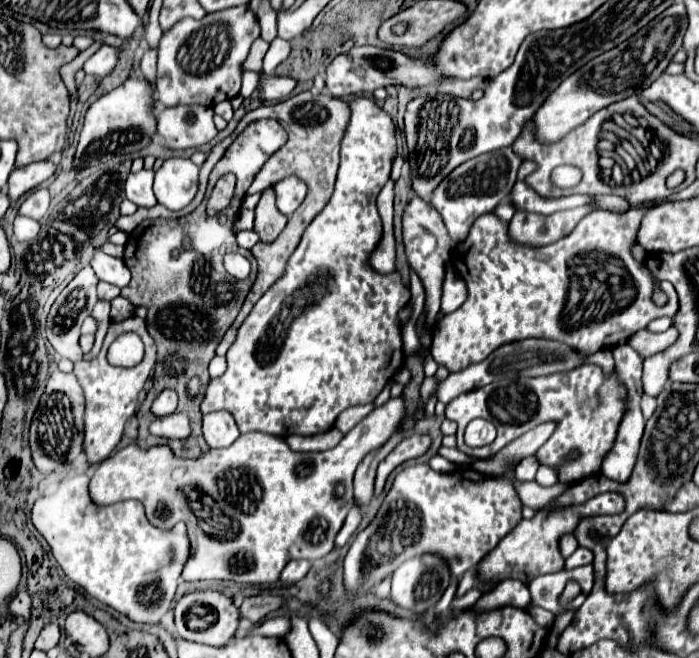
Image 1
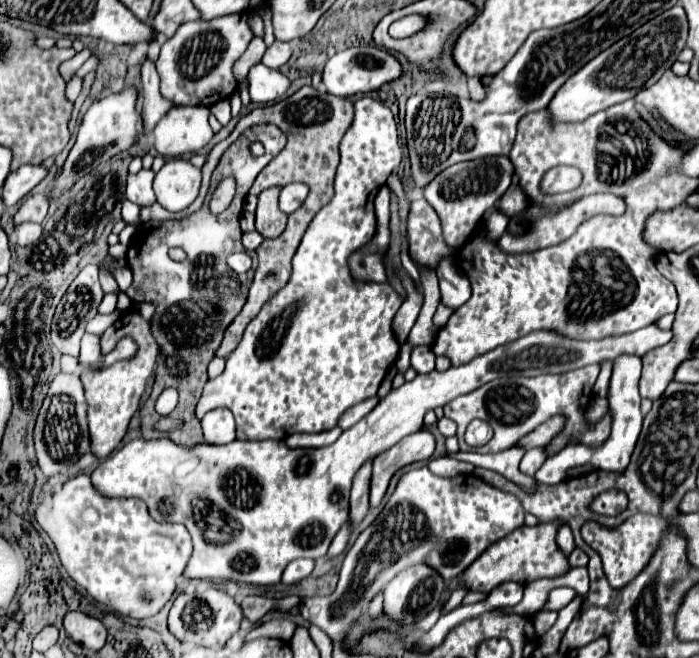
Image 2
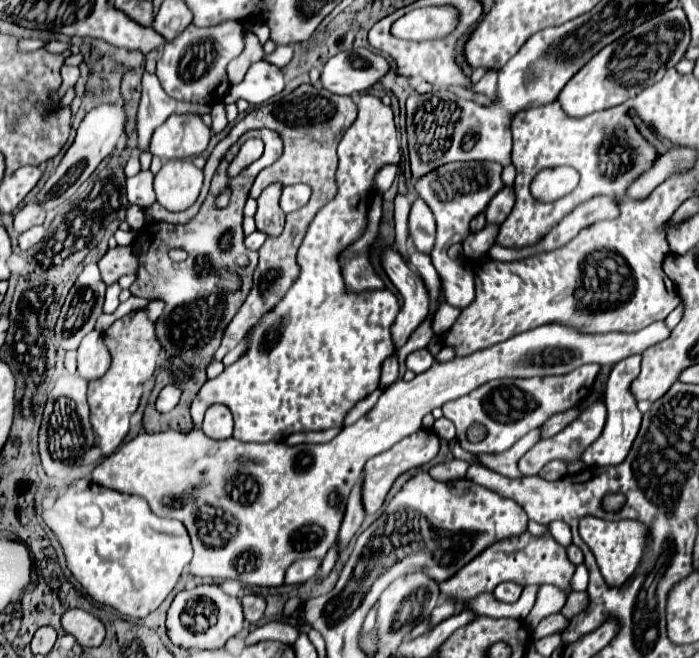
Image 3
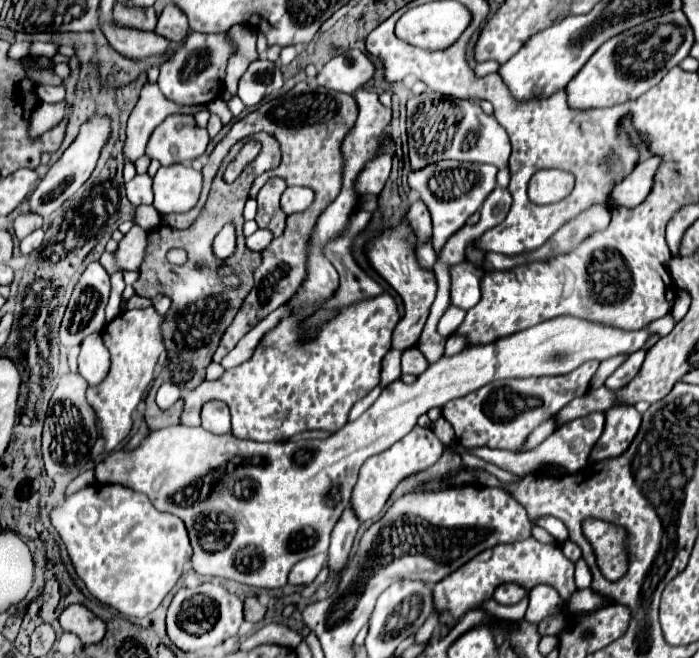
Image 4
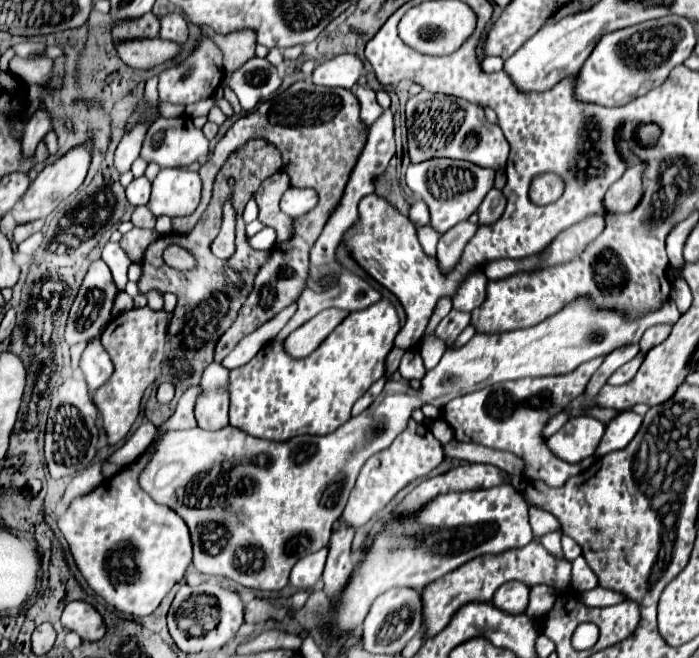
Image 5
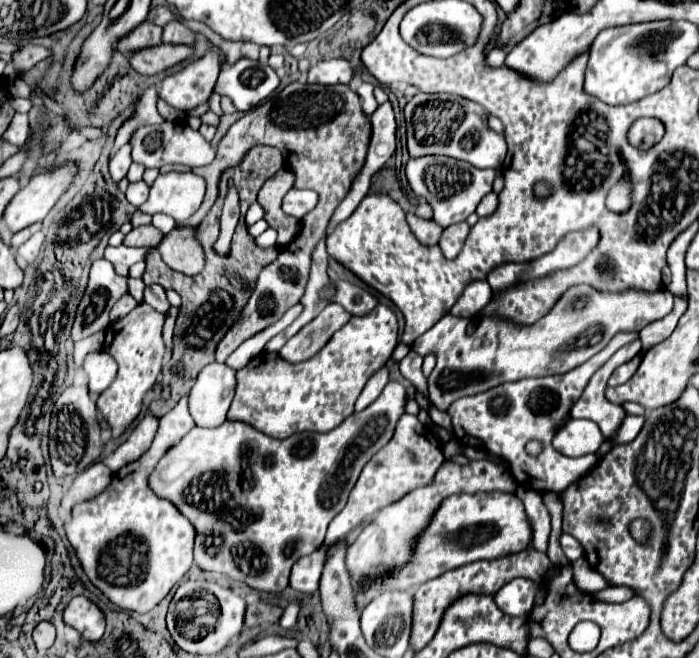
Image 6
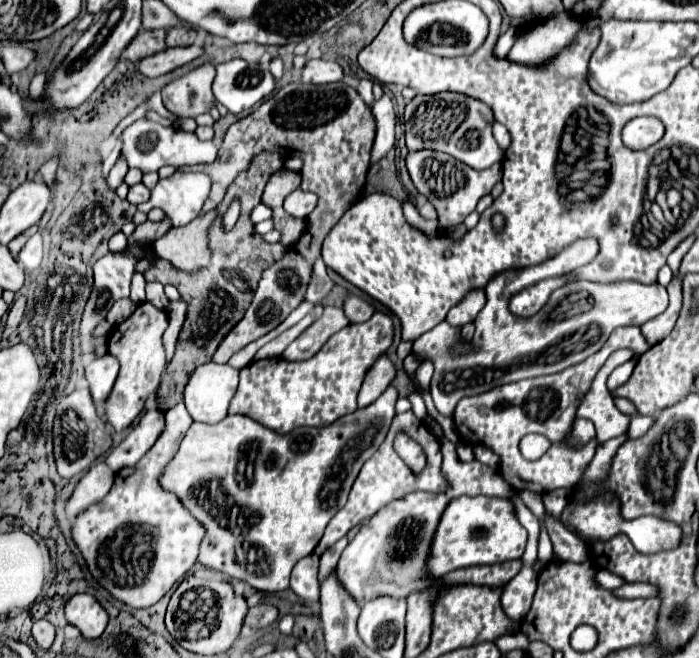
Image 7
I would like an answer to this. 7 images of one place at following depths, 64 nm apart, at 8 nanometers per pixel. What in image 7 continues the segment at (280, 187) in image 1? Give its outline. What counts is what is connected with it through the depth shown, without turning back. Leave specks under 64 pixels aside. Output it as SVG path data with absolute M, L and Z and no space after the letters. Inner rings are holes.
M294 190L286 200L284 200L284 210L290 216L296 218L306 218L314 208L316 208L316 194L304 192L304 190Z

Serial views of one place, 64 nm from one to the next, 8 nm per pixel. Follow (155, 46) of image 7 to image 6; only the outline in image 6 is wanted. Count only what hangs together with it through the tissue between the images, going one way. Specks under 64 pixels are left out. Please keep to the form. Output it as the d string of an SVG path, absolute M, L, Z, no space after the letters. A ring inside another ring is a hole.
M140 24L140 28L136 28L136 32L132 32L132 36L126 36L124 40L120 40L118 50L128 56L152 46L162 44L162 28L154 26L154 24Z

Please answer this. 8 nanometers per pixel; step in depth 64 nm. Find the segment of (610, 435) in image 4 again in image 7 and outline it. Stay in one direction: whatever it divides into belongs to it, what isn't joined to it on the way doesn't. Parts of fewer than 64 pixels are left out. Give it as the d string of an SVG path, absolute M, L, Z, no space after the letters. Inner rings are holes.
M632 416L632 422L630 422L630 428L628 428L628 436L630 438L640 438L644 436L652 424L654 424L654 416Z

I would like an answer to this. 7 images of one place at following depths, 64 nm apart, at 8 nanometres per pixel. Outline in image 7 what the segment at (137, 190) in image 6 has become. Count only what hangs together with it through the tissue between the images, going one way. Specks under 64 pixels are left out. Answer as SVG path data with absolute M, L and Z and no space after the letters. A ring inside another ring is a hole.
M136 184L128 192L128 202L134 204L134 206L142 204L142 202L148 202L148 198L150 198L150 190L144 184Z

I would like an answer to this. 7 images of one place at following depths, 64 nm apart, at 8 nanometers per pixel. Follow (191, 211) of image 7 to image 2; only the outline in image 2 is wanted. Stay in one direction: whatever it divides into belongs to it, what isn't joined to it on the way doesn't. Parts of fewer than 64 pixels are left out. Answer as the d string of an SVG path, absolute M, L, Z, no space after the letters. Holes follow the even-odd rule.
M182 158L166 160L166 164L154 178L154 192L160 206L170 212L180 212L188 208L198 196L200 180L202 172L192 166L192 162Z

